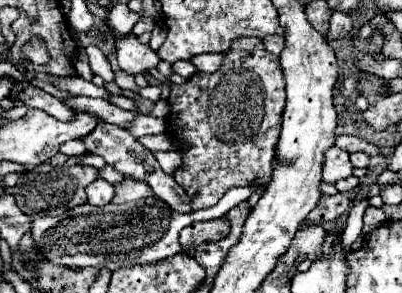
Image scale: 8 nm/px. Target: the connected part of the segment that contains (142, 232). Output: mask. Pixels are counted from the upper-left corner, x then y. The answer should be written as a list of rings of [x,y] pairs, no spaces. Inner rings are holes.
[[[259,185],[231,188],[217,206],[191,214],[171,210],[171,206],[157,198],[143,198],[137,202],[105,206],[81,204],[69,210],[67,216],[43,216],[35,220],[31,224],[33,240],[47,260],[63,266],[93,266],[117,270],[119,266],[155,262],[183,252],[183,248],[179,246],[179,232],[185,226],[189,226],[195,220],[223,218],[239,202],[247,200],[257,188]]]

